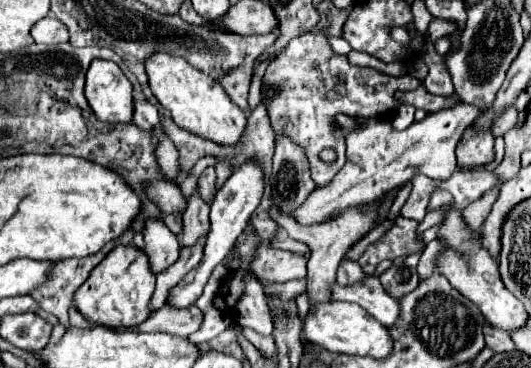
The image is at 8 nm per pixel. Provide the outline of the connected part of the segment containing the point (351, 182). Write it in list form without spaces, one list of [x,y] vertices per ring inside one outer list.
[[[461,104],[451,110],[435,112],[421,122],[413,122],[407,130],[393,130],[391,122],[363,120],[365,128],[347,134],[347,162],[343,170],[333,178],[329,186],[315,188],[305,206],[297,210],[295,220],[301,224],[325,222],[333,212],[357,206],[361,202],[379,200],[385,192],[403,186],[413,174],[425,174],[433,180],[449,180],[457,168],[455,146],[461,140],[465,128],[469,128],[479,116],[479,110],[471,104]]]

